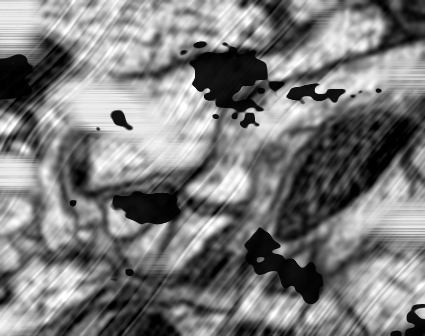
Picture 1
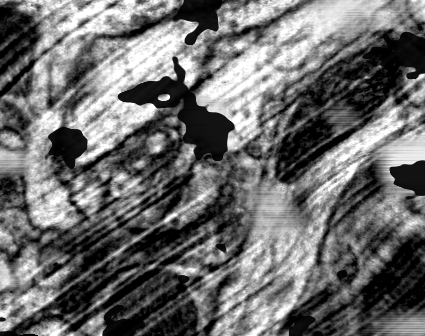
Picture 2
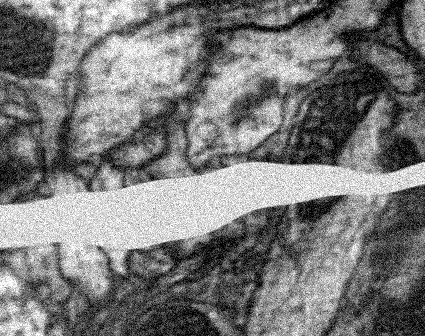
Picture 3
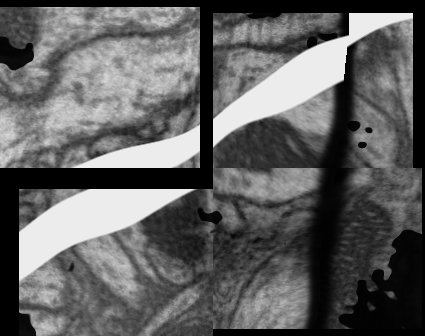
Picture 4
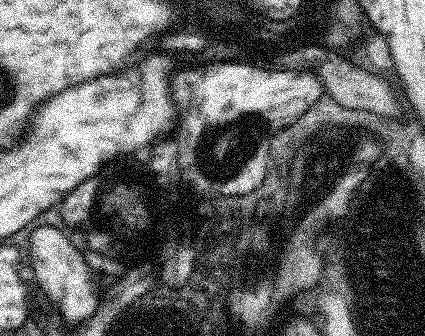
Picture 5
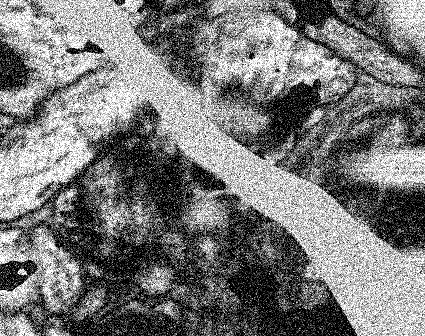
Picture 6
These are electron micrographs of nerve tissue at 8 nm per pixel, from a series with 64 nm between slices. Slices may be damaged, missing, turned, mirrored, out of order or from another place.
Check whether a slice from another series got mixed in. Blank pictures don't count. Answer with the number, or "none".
none

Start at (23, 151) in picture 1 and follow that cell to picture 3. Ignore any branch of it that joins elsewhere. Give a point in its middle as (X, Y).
(15, 111)

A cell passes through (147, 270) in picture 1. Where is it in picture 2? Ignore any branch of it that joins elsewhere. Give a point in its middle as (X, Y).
(240, 74)

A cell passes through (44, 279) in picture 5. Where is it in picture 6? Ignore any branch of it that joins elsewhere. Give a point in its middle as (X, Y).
(58, 274)

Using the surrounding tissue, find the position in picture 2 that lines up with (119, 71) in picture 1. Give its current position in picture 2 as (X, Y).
(99, 32)

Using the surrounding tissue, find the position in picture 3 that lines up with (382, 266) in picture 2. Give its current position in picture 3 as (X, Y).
(400, 314)

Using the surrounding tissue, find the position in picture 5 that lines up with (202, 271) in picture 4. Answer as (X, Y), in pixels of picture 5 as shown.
(161, 244)

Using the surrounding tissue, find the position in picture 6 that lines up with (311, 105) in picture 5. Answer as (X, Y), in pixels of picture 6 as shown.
(356, 83)

